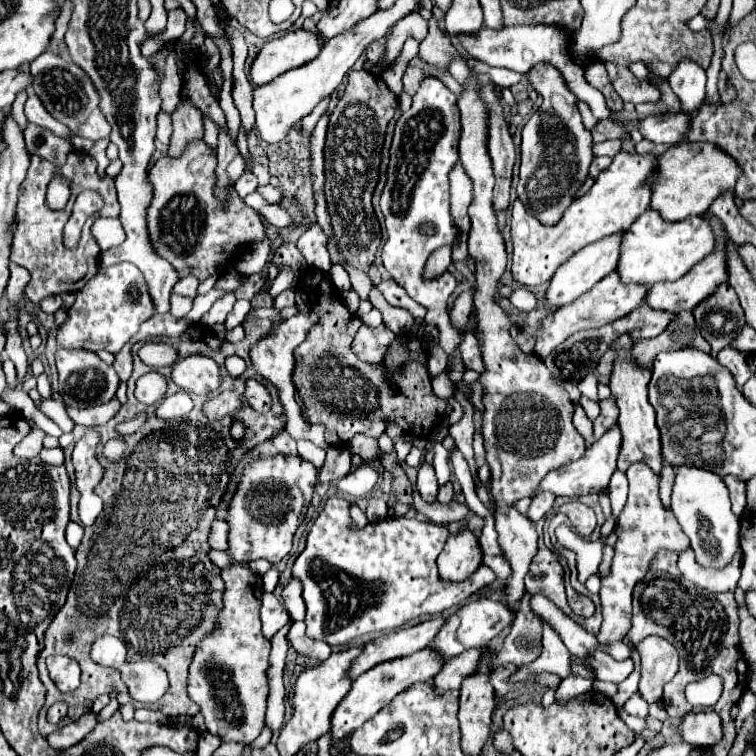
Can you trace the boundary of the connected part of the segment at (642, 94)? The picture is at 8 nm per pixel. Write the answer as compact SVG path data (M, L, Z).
M606 63L606 69L608 69L610 81L612 81L614 89L618 91L618 95L622 97L622 101L638 105L638 103L660 99L658 87L650 85L646 81L638 81L628 67L618 67L614 63Z

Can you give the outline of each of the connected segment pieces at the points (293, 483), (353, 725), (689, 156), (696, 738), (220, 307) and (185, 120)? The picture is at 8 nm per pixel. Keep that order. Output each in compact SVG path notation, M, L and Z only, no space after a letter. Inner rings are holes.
M276 455L246 465L238 493L228 509L230 557L242 565L252 559L280 561L292 547L292 537L306 515L316 483L316 467L302 457Z
M426 647L426 649L416 651L412 655L384 661L384 663L368 669L360 677L356 677L350 693L344 697L344 701L340 701L340 705L332 713L332 729L330 729L332 731L332 745L336 741L340 741L344 735L362 727L364 721L368 721L374 713L378 713L382 707L386 707L392 701L392 697L396 697L400 691L408 689L416 681L432 681L436 677L436 673L440 673L444 663L446 663L446 659L440 653L434 653L432 647Z
M682 141L676 147L670 147L658 159L660 175L654 181L654 193L650 207L656 209L666 221L682 221L690 215L704 215L712 201L726 191L734 191L734 185L742 173L742 167L724 153L718 145L702 141Z
M714 711L688 713L680 723L680 735L694 747L712 747L722 741L722 721Z
M228 293L228 295L224 295L222 299L218 299L218 301L210 307L210 311L202 315L202 323L204 323L204 325L224 323L224 321L226 321L226 315L228 315L230 309L234 307L234 301L236 301L234 293Z
M188 101L178 103L178 107L172 113L172 125L174 125L174 133L168 149L168 155L172 157L178 157L188 141L200 139L204 135L200 109L196 109L196 105Z

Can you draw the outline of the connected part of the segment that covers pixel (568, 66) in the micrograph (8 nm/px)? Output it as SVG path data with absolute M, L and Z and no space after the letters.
M532 25L532 27L504 27L500 31L492 31L492 29L478 29L476 33L460 33L456 35L458 43L464 47L464 51L472 57L476 57L478 61L484 61L492 67L506 67L510 71L516 73L528 73L528 69L540 61L548 61L554 67L558 67L562 71L562 75L584 75L584 69L580 69L580 65L572 63L572 59L568 57L568 33L564 33L560 27L554 25Z

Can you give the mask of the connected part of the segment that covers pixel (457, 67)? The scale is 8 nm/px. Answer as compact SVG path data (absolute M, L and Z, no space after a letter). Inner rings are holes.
M458 59L450 65L450 75L452 75L460 85L464 85L464 81L470 77L468 73L470 73L470 71L468 71L468 67L466 67L462 61L458 61Z

